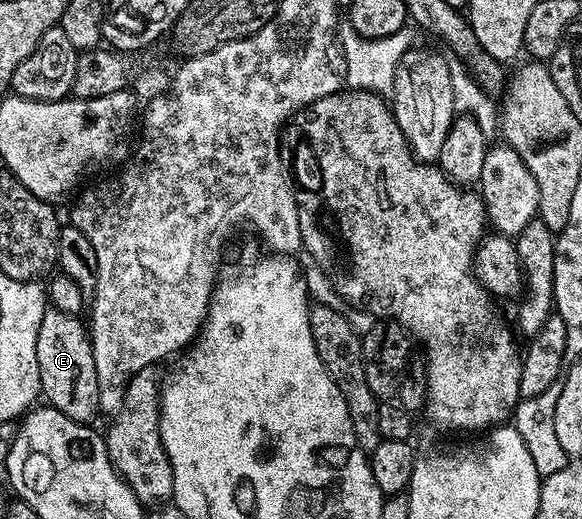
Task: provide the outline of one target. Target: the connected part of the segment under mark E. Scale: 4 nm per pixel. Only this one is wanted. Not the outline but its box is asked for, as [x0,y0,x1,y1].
[35,307,99,423]

